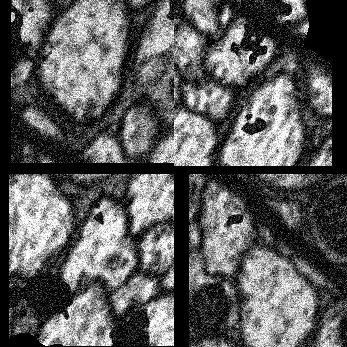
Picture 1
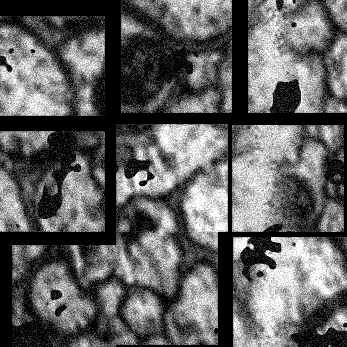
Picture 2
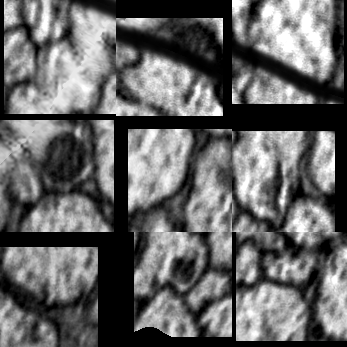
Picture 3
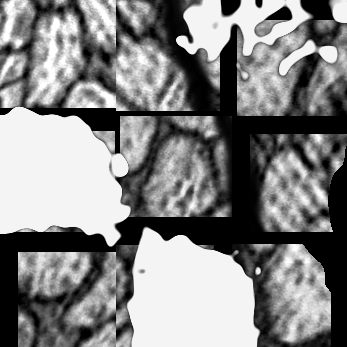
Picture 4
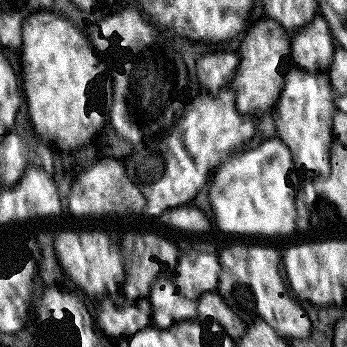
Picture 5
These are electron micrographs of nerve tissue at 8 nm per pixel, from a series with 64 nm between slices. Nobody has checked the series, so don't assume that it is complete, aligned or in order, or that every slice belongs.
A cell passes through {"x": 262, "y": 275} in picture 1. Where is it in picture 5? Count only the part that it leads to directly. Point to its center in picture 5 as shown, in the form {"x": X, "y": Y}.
{"x": 253, "y": 198}

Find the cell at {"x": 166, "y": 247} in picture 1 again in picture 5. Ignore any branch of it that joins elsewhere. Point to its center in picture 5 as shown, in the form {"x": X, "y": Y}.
{"x": 199, "y": 273}

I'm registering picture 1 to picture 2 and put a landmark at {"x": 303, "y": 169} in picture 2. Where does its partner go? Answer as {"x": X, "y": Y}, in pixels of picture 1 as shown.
{"x": 201, "y": 280}

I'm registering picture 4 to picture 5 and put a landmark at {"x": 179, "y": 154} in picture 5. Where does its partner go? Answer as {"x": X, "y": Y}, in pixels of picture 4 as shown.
{"x": 174, "y": 87}

